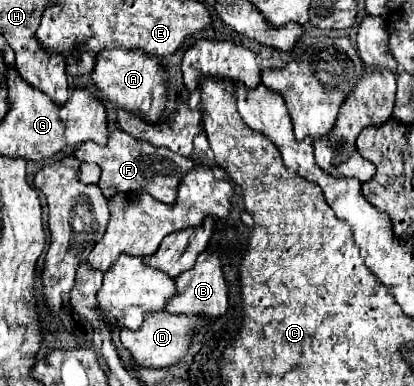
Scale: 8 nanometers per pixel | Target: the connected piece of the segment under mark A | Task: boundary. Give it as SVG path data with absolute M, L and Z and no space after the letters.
M105 50L97 54L95 68L91 72L93 84L99 90L101 96L117 104L119 108L142 116L152 124L159 122L159 116L165 108L167 96L165 96L165 86L167 86L167 74L159 66L159 60L143 54L143 52L129 52L129 50Z

